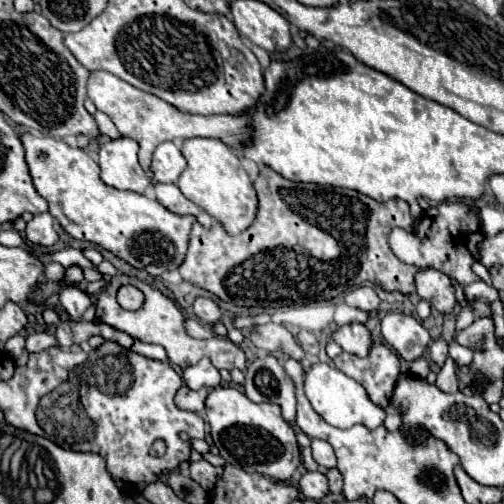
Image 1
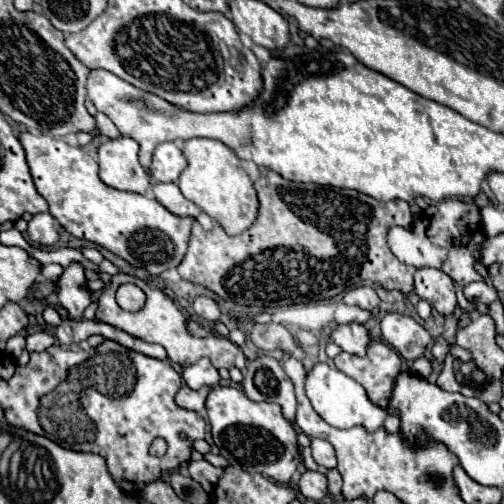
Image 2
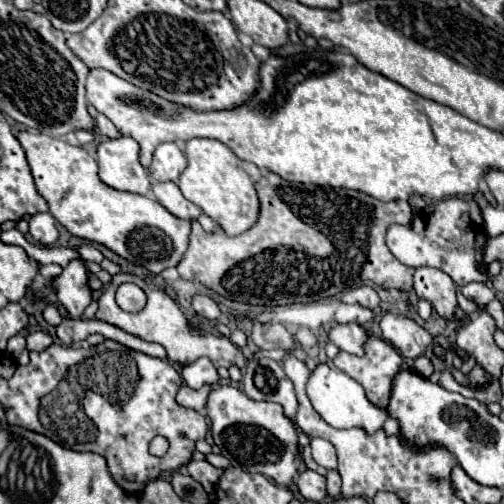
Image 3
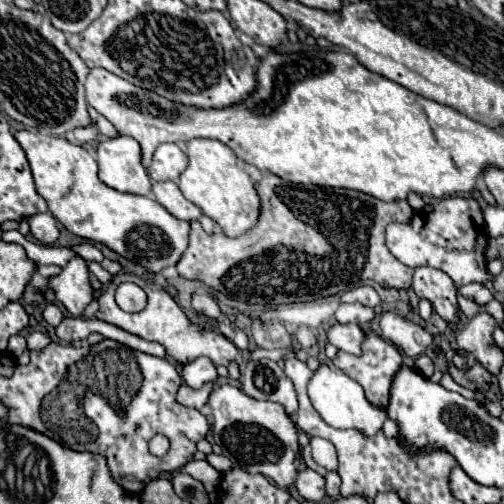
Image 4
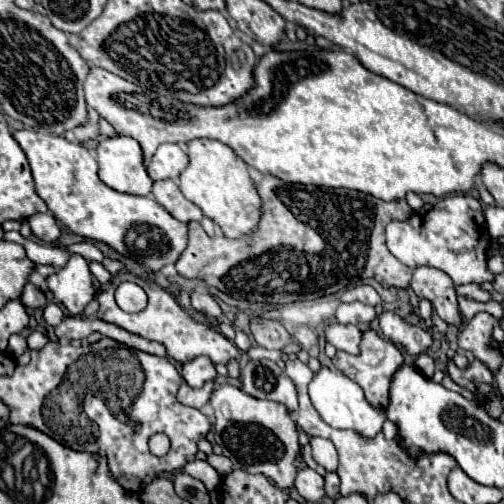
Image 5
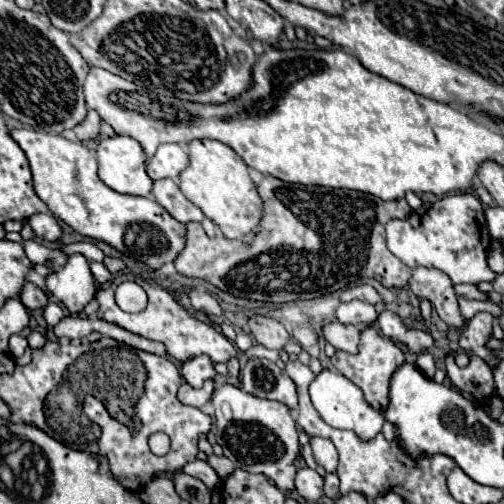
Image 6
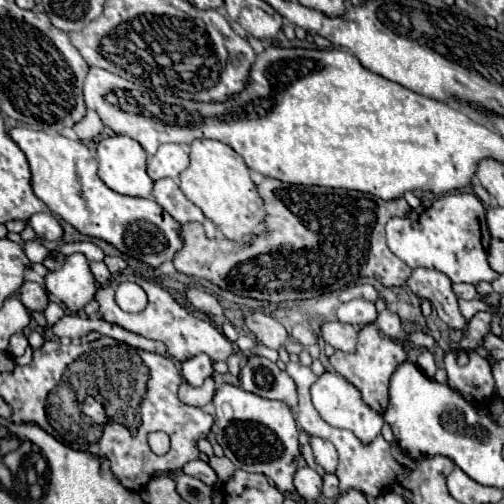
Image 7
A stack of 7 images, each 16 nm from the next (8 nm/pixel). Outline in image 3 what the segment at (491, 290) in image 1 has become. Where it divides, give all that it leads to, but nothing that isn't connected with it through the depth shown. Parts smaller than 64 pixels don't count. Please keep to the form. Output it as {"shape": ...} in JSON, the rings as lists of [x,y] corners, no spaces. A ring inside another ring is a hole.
{"shape":[[[472,282],[472,284],[464,286],[464,288],[462,288],[462,294],[464,294],[468,300],[476,302],[476,304],[488,304],[488,302],[496,300],[494,288],[488,288],[484,282]]]}

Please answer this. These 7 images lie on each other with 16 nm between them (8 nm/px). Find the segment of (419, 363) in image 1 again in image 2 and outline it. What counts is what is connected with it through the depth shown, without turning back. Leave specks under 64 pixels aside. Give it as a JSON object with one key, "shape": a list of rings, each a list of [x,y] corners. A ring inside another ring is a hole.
{"shape":[[[422,356],[422,358],[418,358],[418,360],[410,366],[410,372],[414,372],[414,374],[416,374],[416,376],[420,376],[420,378],[426,378],[426,376],[432,372],[430,360],[426,360],[424,356]]]}

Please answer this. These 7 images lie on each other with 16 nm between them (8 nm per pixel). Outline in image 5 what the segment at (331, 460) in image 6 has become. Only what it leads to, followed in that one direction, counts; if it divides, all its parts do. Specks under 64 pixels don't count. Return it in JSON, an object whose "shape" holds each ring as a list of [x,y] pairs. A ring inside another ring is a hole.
{"shape":[[[310,438],[310,446],[312,446],[312,456],[314,460],[324,466],[328,472],[336,470],[338,466],[338,454],[336,454],[336,448],[330,440],[324,440],[324,438]]]}

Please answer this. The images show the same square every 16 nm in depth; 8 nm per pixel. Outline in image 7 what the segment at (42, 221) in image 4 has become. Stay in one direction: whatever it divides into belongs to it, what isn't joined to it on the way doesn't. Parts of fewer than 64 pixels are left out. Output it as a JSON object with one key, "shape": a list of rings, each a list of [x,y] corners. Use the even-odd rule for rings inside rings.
{"shape":[[[50,212],[32,216],[28,220],[28,224],[34,228],[38,238],[44,238],[44,240],[58,240],[58,238],[62,238],[62,226]]]}

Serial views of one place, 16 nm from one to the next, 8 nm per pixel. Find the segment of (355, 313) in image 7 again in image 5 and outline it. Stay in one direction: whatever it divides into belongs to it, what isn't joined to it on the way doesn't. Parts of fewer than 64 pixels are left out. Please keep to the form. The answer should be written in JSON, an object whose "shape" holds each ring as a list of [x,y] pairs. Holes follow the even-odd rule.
{"shape":[[[352,302],[352,304],[340,304],[336,310],[336,320],[340,324],[358,324],[364,326],[374,320],[374,308],[368,308],[368,304]]]}

